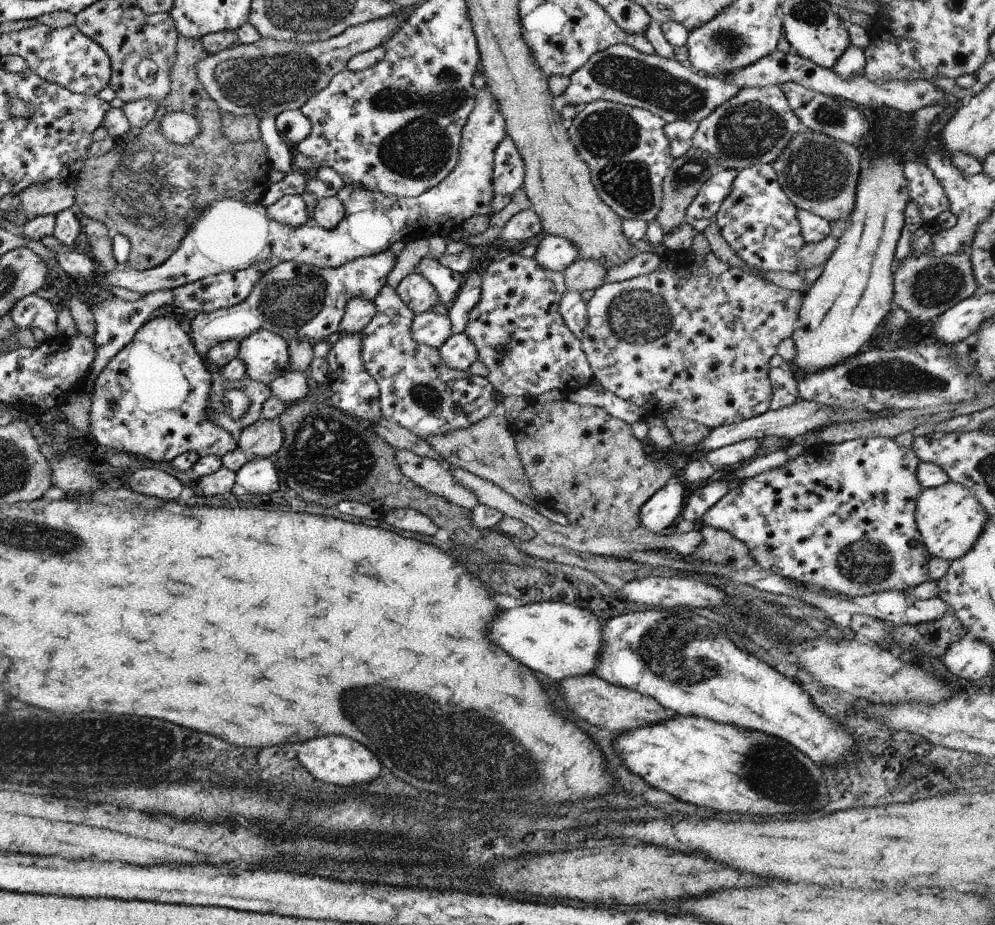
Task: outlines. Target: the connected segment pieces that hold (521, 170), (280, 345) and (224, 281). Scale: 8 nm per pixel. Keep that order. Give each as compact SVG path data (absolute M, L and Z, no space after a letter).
M506 135L495 152L492 175L496 194L514 195L525 181L525 164L516 143Z
M266 329L238 341L237 358L246 369L246 379L269 385L289 369L289 344Z
M274 261L260 263L250 268L233 273L220 273L204 277L202 280L182 285L170 290L170 303L187 312L209 313L221 308L240 304L255 287L256 281L270 268L276 265Z

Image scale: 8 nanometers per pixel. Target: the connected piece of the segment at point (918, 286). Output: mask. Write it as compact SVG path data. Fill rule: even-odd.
M969 252L957 255L922 255L909 257L898 267L893 265L893 301L905 310L910 320L930 324L942 313L979 291L975 281Z

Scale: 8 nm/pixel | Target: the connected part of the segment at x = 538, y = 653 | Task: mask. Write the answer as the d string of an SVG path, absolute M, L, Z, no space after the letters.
M540 601L515 609L502 609L492 622L492 642L500 644L514 660L524 666L546 674L552 680L563 681L578 675L596 675L601 648L604 622L592 612L562 604L562 602Z

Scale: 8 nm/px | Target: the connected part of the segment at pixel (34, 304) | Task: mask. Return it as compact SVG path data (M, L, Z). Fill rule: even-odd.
M39 293L16 301L16 304L9 310L9 315L16 326L23 329L38 327L50 337L50 340L54 340L58 339L58 310L59 308L55 307L52 301L44 299Z

